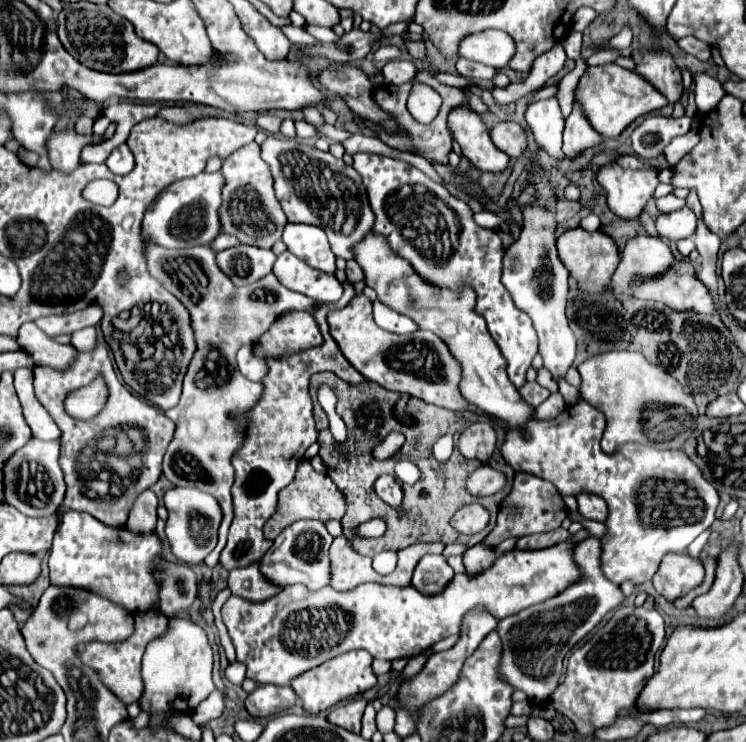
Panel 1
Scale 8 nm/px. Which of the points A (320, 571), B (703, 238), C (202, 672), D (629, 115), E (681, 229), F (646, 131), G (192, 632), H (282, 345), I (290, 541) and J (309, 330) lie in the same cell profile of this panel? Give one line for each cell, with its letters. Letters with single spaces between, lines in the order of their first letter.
A I
B
C G
D
E
F
H J

